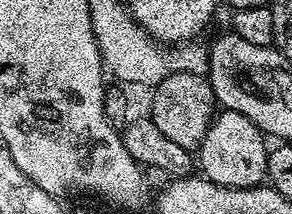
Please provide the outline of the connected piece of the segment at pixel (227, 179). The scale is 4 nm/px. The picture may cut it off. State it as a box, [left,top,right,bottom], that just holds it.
[197,111,269,188]

